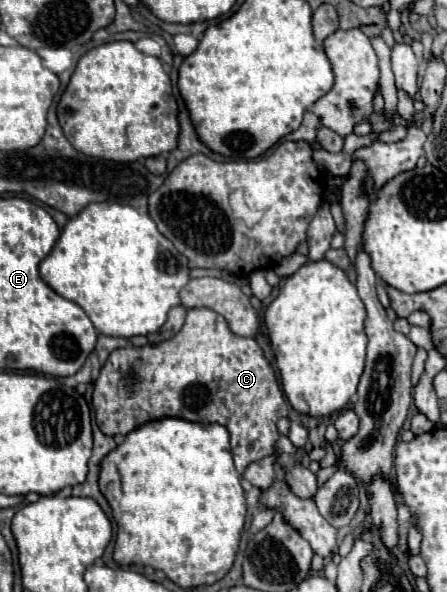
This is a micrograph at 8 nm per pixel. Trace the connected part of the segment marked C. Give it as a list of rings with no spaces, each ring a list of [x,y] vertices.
[[[191,308],[185,316],[183,328],[171,340],[165,340],[161,344],[147,344],[141,348],[127,346],[113,350],[109,360],[101,368],[93,388],[93,408],[97,416],[97,426],[107,436],[127,436],[145,422],[161,418],[181,418],[197,424],[223,424],[231,434],[231,452],[235,468],[241,476],[251,462],[271,456],[279,440],[277,420],[281,416],[287,416],[285,402],[281,398],[283,392],[279,388],[275,370],[271,368],[257,340],[233,334],[225,318],[211,308]]]

